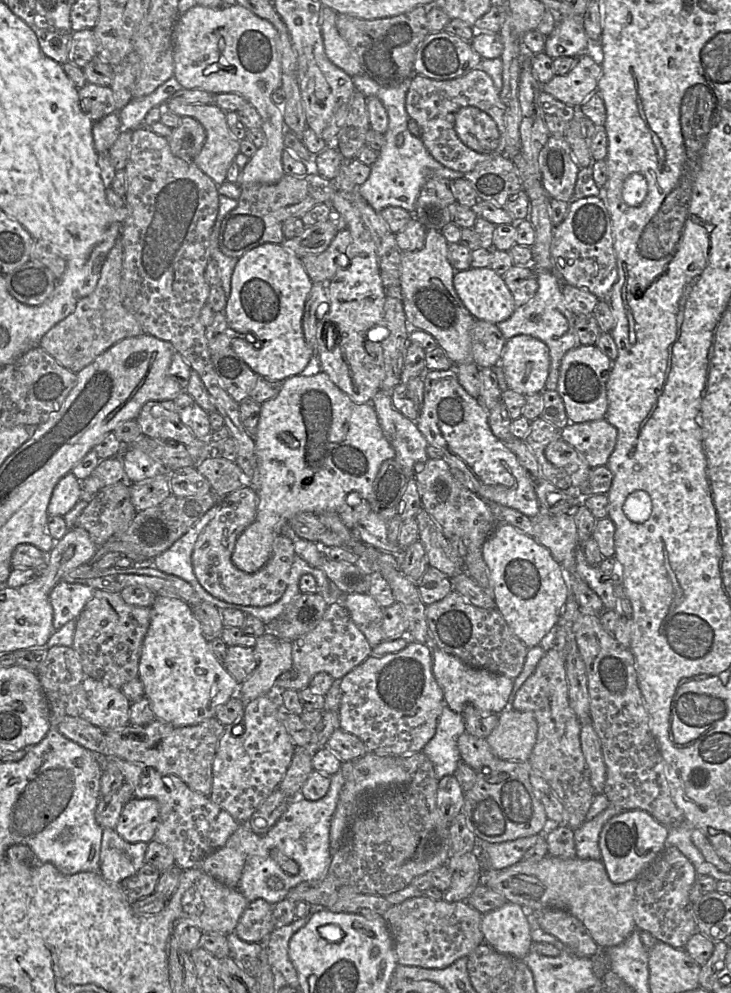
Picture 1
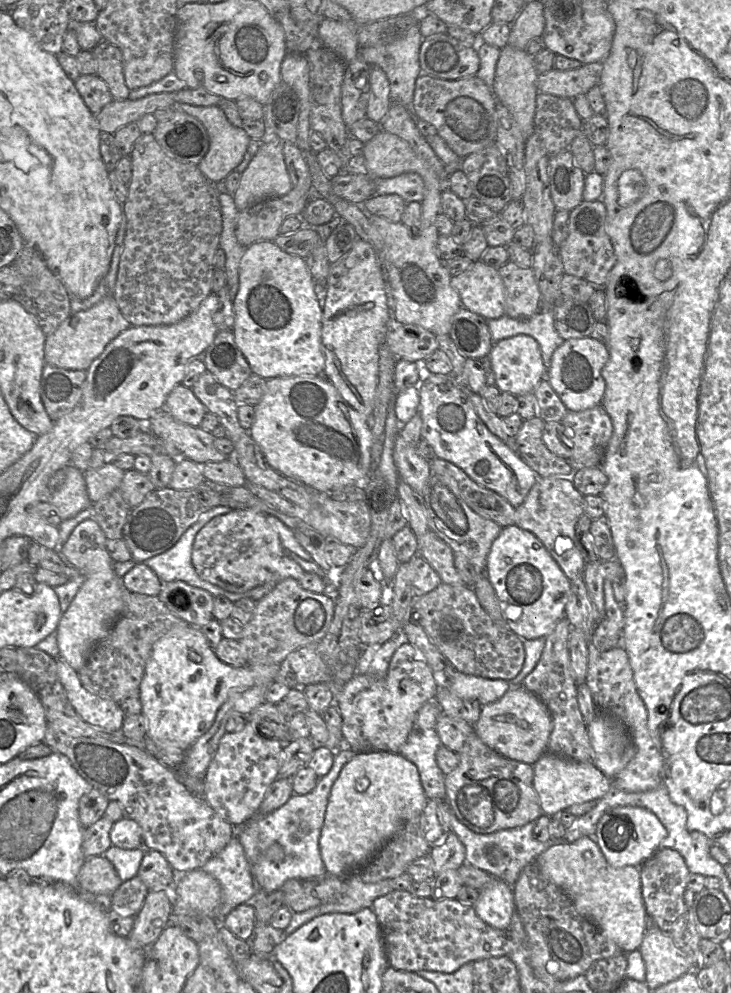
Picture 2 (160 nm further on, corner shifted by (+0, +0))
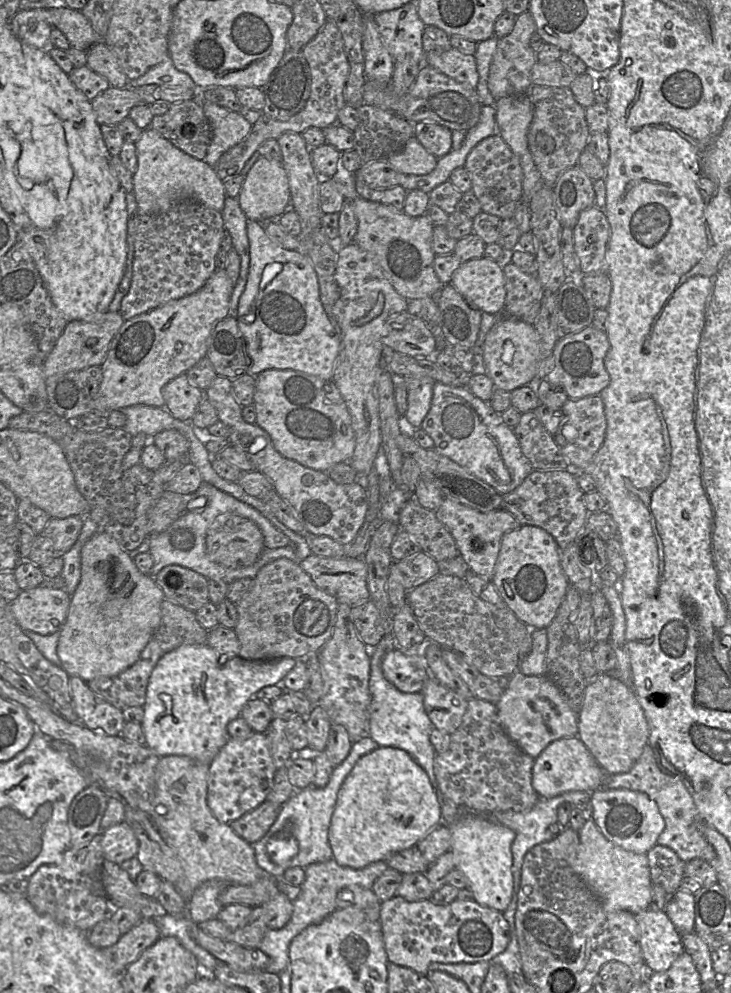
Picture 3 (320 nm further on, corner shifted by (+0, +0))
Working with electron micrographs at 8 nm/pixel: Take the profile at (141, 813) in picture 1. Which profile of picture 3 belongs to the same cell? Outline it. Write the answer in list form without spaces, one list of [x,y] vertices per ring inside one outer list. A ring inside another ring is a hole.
[[[123,822],[102,832],[101,847],[106,860],[120,865],[136,857],[139,843],[133,829]]]

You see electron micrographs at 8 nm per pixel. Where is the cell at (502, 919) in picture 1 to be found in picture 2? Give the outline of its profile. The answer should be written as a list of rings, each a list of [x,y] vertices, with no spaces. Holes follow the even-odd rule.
[[[495,878],[480,890],[474,908],[478,917],[496,929],[509,929],[516,910],[513,890],[503,880]]]

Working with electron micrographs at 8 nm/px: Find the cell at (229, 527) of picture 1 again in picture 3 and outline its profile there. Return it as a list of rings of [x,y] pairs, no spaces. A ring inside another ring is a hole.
[[[230,514],[216,518],[207,531],[205,544],[211,561],[232,569],[252,565],[265,549],[258,526],[244,517]]]

